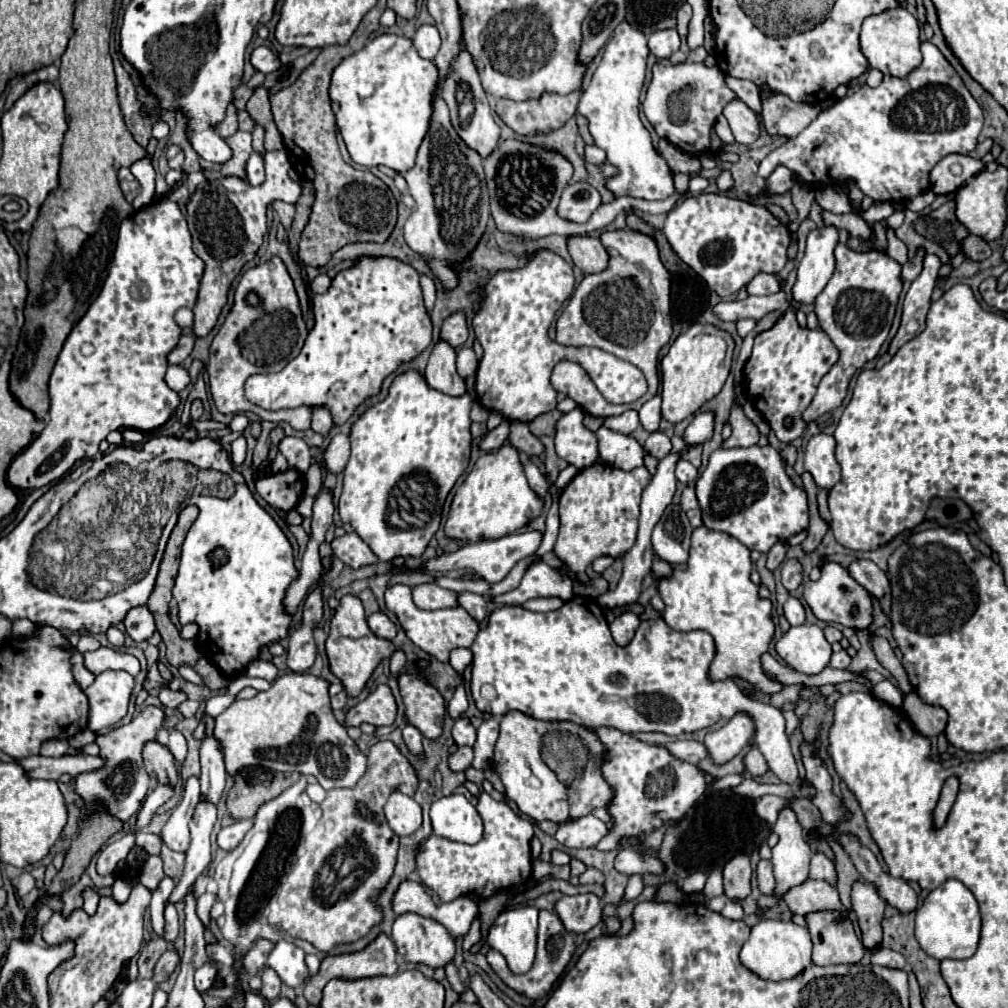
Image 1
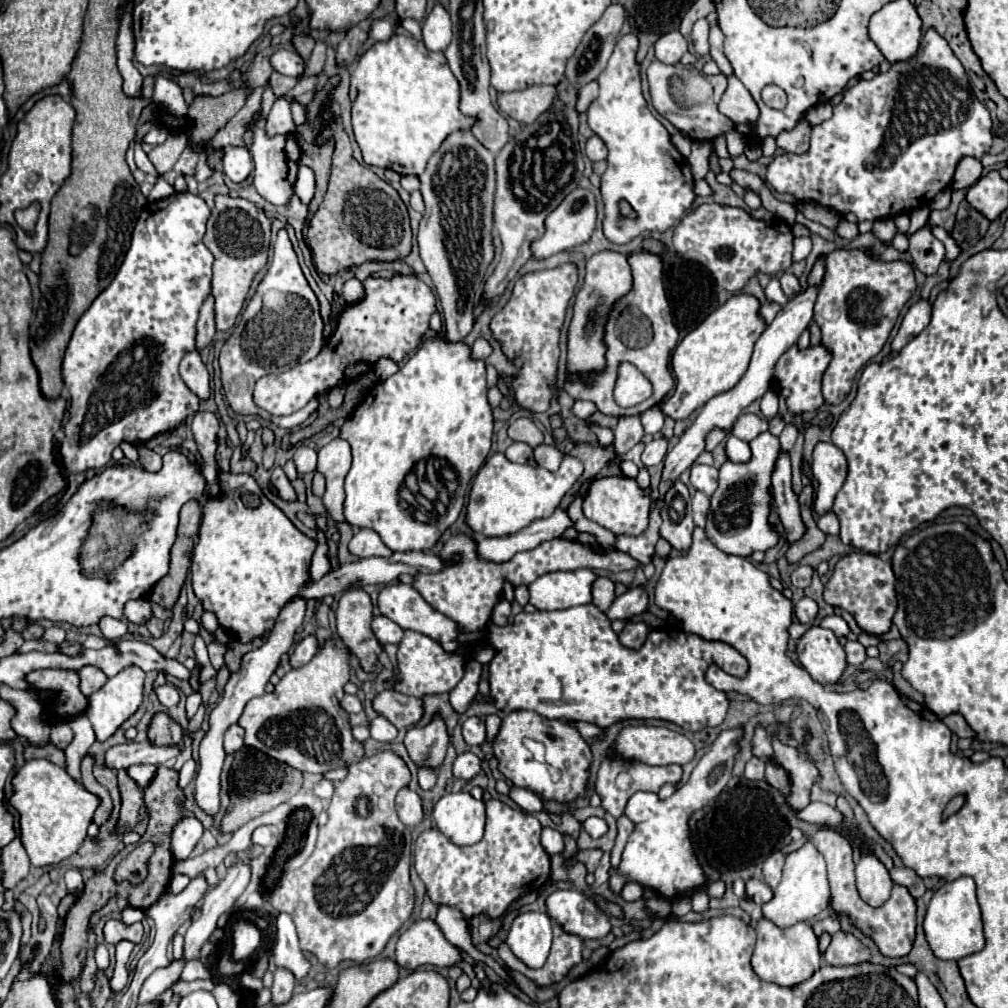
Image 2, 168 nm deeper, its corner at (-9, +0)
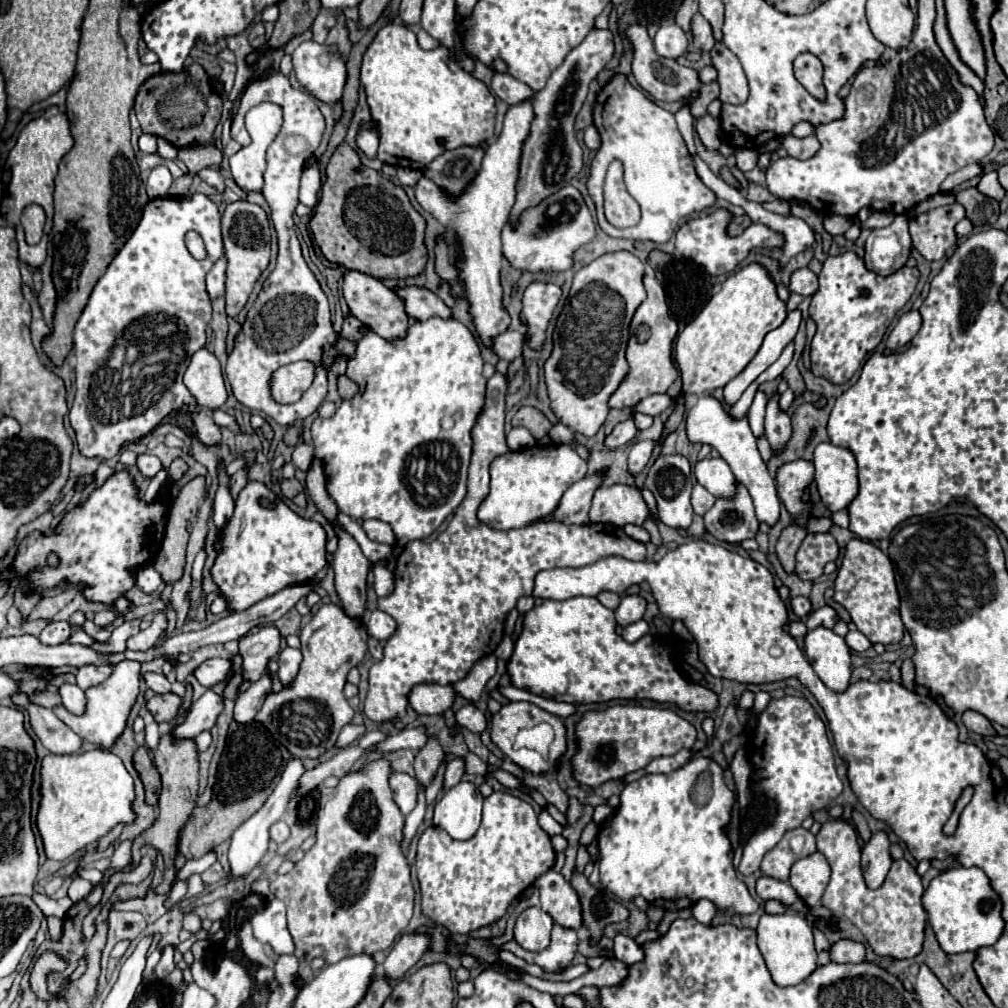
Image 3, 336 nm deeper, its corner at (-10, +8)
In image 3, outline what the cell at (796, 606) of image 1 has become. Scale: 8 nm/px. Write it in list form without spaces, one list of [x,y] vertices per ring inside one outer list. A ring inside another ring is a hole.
[[[803,595],[793,597],[791,599],[791,607],[793,607],[795,615],[799,615],[801,619],[805,619],[811,613],[811,601],[809,601],[809,597],[803,597]]]

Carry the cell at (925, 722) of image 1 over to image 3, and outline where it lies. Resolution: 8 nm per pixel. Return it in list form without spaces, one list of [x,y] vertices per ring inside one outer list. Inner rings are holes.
[[[971,709],[963,713],[963,725],[965,725],[969,731],[979,733],[979,735],[983,735],[983,737],[995,735],[995,731],[993,731],[993,727],[991,727],[991,721],[989,721],[987,717],[983,717],[981,713],[971,711]]]

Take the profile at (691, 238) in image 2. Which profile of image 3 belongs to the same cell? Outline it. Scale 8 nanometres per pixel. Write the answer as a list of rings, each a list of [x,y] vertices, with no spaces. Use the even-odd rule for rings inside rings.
[[[723,207],[715,209],[709,215],[689,219],[687,223],[683,223],[679,227],[679,231],[675,235],[675,247],[677,247],[677,251],[683,257],[693,259],[695,263],[703,265],[709,275],[729,275],[731,271],[737,269],[739,263],[743,263],[743,259],[749,255],[749,251],[753,251],[757,247],[763,247],[763,249],[779,249],[785,243],[783,233],[773,231],[773,229],[769,229],[763,223],[751,223],[741,235],[731,237],[731,235],[727,235],[727,227],[729,227],[731,219],[733,219],[731,211],[727,211]]]

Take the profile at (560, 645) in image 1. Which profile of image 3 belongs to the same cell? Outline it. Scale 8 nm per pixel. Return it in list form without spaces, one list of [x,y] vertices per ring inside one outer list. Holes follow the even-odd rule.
[[[571,597],[565,601],[543,601],[523,615],[523,629],[515,641],[511,659],[507,661],[507,675],[511,685],[531,691],[535,695],[561,703],[605,703],[611,699],[651,699],[657,703],[673,703],[683,711],[711,713],[719,707],[719,697],[705,685],[693,683],[681,663],[683,645],[679,639],[659,639],[651,633],[635,643],[627,643],[615,631],[617,621],[611,609],[601,605],[595,597]]]

